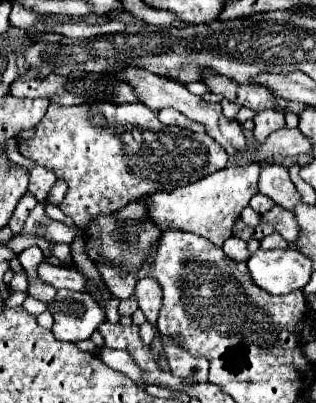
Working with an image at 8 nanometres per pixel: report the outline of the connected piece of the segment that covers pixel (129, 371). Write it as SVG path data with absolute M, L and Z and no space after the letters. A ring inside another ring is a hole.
M101 348L101 360L117 370L117 372L123 372L125 376L129 376L133 382L141 382L143 384L143 378L141 378L141 370L137 370L135 362L129 358L129 354L125 354L123 350L109 350L109 348Z

